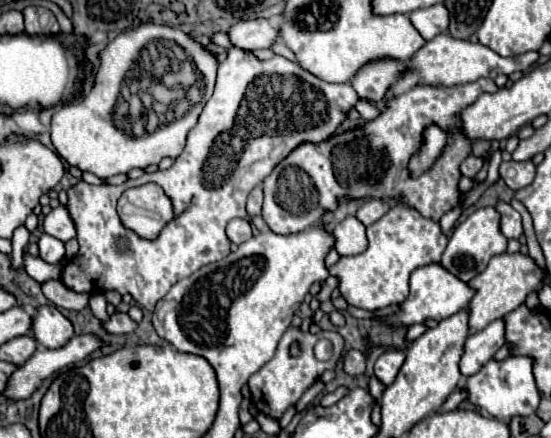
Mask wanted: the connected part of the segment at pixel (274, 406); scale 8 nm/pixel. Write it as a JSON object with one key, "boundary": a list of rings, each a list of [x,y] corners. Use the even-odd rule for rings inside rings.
{"boundary":[[[288,328],[280,342],[278,342],[278,348],[276,348],[276,354],[270,362],[266,362],[256,374],[250,376],[248,380],[248,386],[252,390],[252,404],[266,416],[270,418],[280,418],[284,414],[284,410],[292,404],[298,402],[298,398],[306,392],[308,386],[312,386],[312,382],[324,372],[324,370],[332,370],[336,366],[336,362],[340,360],[342,356],[342,348],[344,348],[344,340],[340,334],[336,332],[320,332],[320,334],[310,334],[310,332],[300,332],[298,328]],[[320,338],[326,338],[332,342],[332,356],[330,360],[326,362],[320,362],[316,356],[314,356],[314,344],[320,340]],[[298,342],[302,346],[302,352],[300,356],[292,356],[290,354],[290,348],[292,344]]]}

